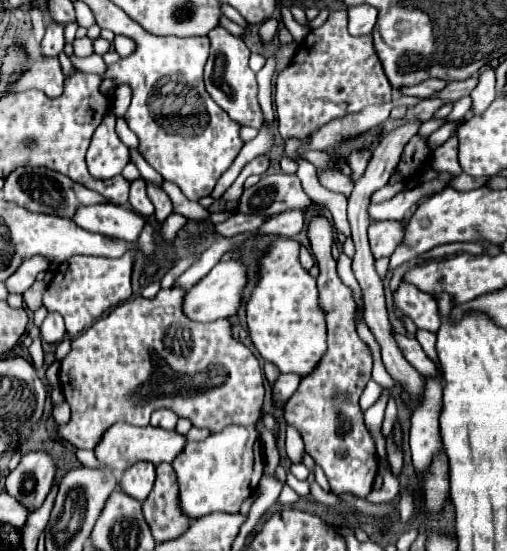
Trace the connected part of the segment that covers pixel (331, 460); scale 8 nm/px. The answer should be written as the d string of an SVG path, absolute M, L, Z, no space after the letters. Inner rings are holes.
M317 216L309 222L309 242L319 266L317 290L321 310L325 310L327 352L313 368L313 374L301 378L299 388L283 408L283 416L287 424L299 430L305 442L305 452L309 452L315 464L325 472L335 494L367 496L373 488L373 478L377 476L379 464L375 438L365 424L363 410L359 408L359 396L365 384L371 380L373 356L369 346L357 336L353 292L341 282L337 274L335 260L331 256L335 232L327 218Z

